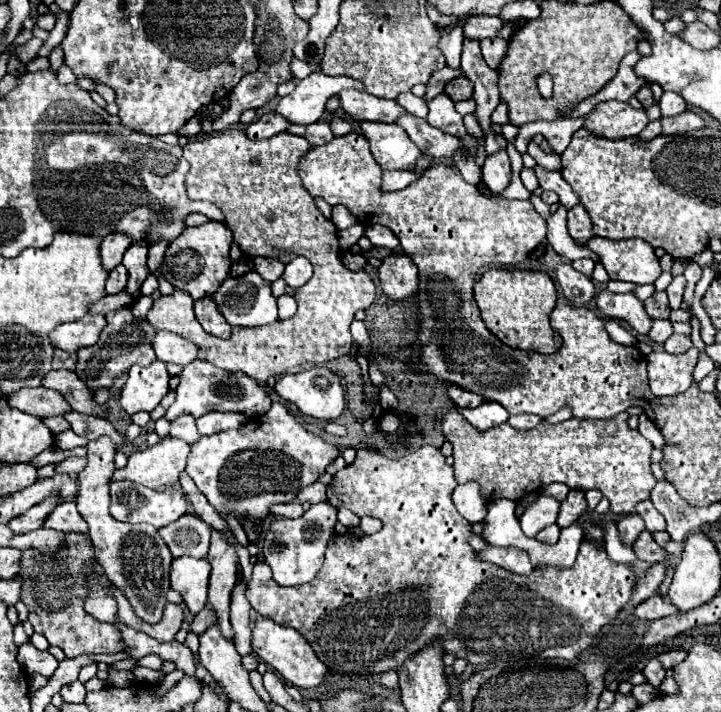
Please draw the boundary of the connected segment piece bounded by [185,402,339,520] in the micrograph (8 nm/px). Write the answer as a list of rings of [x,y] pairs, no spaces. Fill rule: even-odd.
[[[273,402],[267,414],[251,418],[243,428],[203,436],[191,444],[185,470],[215,510],[263,520],[269,506],[295,500],[297,492],[313,484],[337,456],[333,444],[307,432],[283,404]]]

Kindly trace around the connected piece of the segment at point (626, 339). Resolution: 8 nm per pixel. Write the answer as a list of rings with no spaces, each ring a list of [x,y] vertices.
[[[607,320],[607,322],[605,322],[605,328],[607,328],[609,336],[611,336],[615,342],[625,344],[625,346],[635,346],[637,338],[635,338],[621,322],[617,322],[617,320]]]

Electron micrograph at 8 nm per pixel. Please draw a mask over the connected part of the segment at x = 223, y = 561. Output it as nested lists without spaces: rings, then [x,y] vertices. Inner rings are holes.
[[[213,530],[207,560],[211,564],[207,604],[217,614],[217,626],[221,630],[221,636],[233,640],[235,632],[229,622],[229,600],[231,600],[231,590],[237,584],[237,576],[239,576],[237,574],[239,558],[235,554],[235,548],[227,544],[217,530]]]

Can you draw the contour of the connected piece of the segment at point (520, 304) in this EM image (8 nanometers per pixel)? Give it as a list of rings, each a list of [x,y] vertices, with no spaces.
[[[487,270],[475,284],[475,300],[485,326],[507,346],[553,354],[561,348],[561,336],[551,328],[549,314],[555,308],[557,290],[549,274],[539,270]]]

